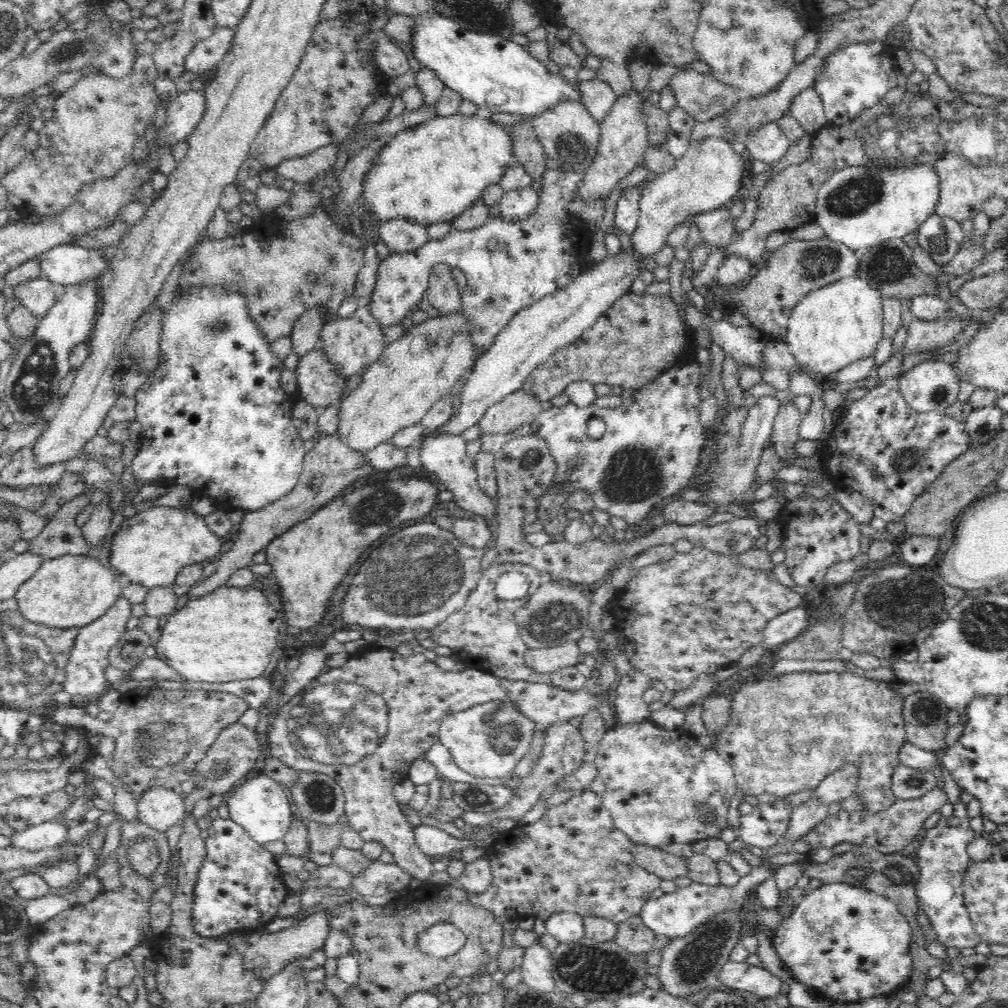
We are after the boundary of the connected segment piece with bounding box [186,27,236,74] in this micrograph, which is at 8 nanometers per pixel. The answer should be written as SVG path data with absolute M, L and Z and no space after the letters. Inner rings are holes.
M217 27L208 38L196 43L196 47L187 58L187 70L203 73L216 68L230 50L236 28Z

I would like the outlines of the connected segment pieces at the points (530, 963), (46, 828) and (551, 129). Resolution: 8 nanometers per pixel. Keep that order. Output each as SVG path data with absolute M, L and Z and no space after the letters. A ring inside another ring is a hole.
M540 944L526 947L522 964L523 983L540 994L559 992L553 977L550 951Z
M54 817L30 826L22 832L15 832L11 837L12 844L16 848L35 851L51 849L66 842L71 825L61 822L60 819Z
M562 102L557 109L530 121L535 125L546 156L556 160L561 169L586 173L588 168L594 164L598 156L598 146L600 146L601 129L588 109L577 102Z

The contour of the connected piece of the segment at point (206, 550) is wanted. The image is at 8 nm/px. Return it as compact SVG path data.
M150 506L145 510L136 508L136 514L128 516L112 536L108 566L116 575L128 576L131 584L142 586L146 590L170 586L175 584L178 574L186 566L215 557L223 543L206 527L200 515L192 510L166 506Z

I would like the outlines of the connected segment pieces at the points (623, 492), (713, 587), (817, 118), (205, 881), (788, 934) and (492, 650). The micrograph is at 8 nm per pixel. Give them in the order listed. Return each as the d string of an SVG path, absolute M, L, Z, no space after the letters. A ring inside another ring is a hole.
M692 362L690 365L682 366L682 368L670 370L662 376L659 376L656 380L645 384L640 390L634 391L631 398L622 399L621 403L616 408L600 408L594 405L578 406L573 402L569 402L564 406L551 407L548 410L543 410L536 420L533 420L530 424L530 432L536 437L542 440L546 445L551 458L555 462L555 473L553 479L551 480L551 486L556 490L556 494L585 494L590 504L596 510L602 510L606 512L611 519L621 519L624 523L628 525L628 528L632 533L639 533L645 529L646 518L652 514L654 508L662 507L666 498L672 498L676 494L680 494L682 490L687 490L692 485L694 485L694 479L698 474L698 469L701 467L701 461L703 460L703 450L705 440L707 439L707 430L702 426L700 422L700 406L701 398L699 394L699 383L700 380L699 365L696 362ZM592 416L599 416L604 420L606 424L605 433L599 439L590 439L586 434L586 422L588 418Z
M695 547L692 552L680 554L673 560L644 566L644 568L640 569L636 578L629 578L626 587L616 595L609 606L609 612L613 615L615 620L614 630L617 630L626 640L634 640L634 642L636 642L637 651L631 658L630 675L620 677L618 686L612 693L611 706L617 723L622 725L638 724L638 722L644 722L645 718L651 717L652 711L647 702L643 699L643 696L648 689L652 688L654 682L662 682L668 690L673 690L675 693L682 692L682 690L688 690L690 686L694 686L703 675L714 675L721 669L737 664L748 648L752 648L752 646L760 644L760 642L765 640L766 626L769 625L772 618L776 618L780 616L780 614L784 614L784 612L788 612L788 610L794 609L803 603L804 596L802 594L798 594L798 592L794 592L794 590L780 584L772 570L763 571L764 570L749 569L746 566L738 565L738 560L736 560L736 556L734 555L718 555L710 553L708 550Z
M816 87L800 91L793 98L789 110L808 134L813 134L828 123L823 99Z
M232 817L210 820L206 848L208 856L202 864L195 886L192 930L202 938L216 938L227 933L249 932L266 927L274 920L277 908L288 892L282 881L284 873L274 859L274 854L262 848L246 827Z
M839 880L822 883L796 900L797 904L778 925L771 945L788 967L789 977L804 986L815 1002L838 1007L869 999L893 996L909 982L913 969L912 928L894 901L862 887Z
M492 563L487 570L482 571L477 586L471 591L464 606L430 629L431 637L438 644L450 647L452 656L458 657L466 668L482 670L500 680L533 680L534 682L553 684L566 690L579 689L587 678L575 667L562 668L559 672L550 675L534 673L526 667L525 657L529 648L520 638L519 628L515 622L515 612L537 592L543 583L542 578L543 576L538 570L527 565L509 563L496 565ZM511 571L524 574L529 581L528 592L522 598L509 600L497 596L498 576Z

